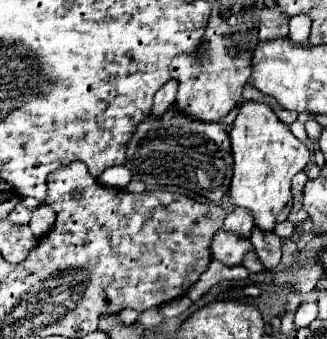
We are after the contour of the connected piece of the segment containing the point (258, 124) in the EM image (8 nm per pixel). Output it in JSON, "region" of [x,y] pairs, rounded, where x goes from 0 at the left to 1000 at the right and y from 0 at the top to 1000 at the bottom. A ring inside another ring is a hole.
{"region":[[[743,295],[725,307],[725,348],[700,383],[706,442],[719,466],[719,507],[706,531],[706,590],[719,608],[755,614],[798,678],[835,678],[884,631],[890,525],[951,478],[945,437],[914,419],[884,372],[847,354],[847,336],[810,301]]]}

